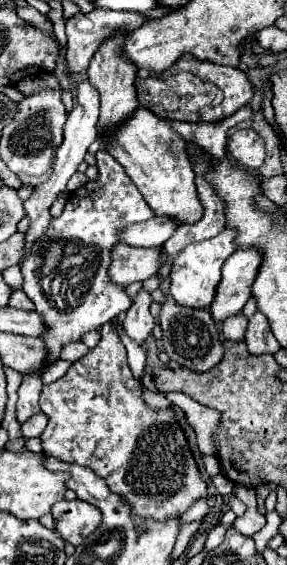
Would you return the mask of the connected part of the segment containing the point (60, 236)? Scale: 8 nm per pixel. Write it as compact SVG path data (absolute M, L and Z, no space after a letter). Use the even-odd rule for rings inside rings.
M100 149L96 161L98 179L88 181L72 193L62 215L50 221L48 231L36 241L30 255L20 265L24 275L22 291L34 301L46 325L42 339L44 347L48 347L48 361L44 369L60 359L60 351L66 343L80 341L84 333L100 329L106 321L114 319L120 311L128 311L132 305L124 287L108 279L110 249L118 243L118 229L146 221L154 217L154 211L146 205L132 179L110 153Z

